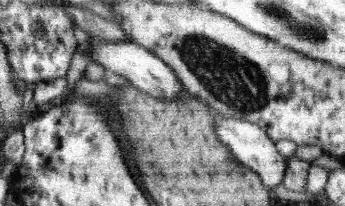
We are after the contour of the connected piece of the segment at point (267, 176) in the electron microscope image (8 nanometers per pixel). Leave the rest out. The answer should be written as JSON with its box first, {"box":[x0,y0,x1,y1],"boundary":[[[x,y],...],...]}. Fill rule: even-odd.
{"box":[212,109,288,188],"boundary":[[[212,109],[212,113],[215,127],[217,127],[217,136],[232,150],[239,163],[253,169],[253,172],[257,173],[257,176],[261,177],[264,185],[267,185],[269,188],[275,188],[284,181],[288,165],[287,154],[281,155],[279,153],[277,148],[275,148],[275,142],[264,129],[261,129],[260,125],[255,125],[252,121],[225,117],[224,114],[215,111],[215,109]]]}

